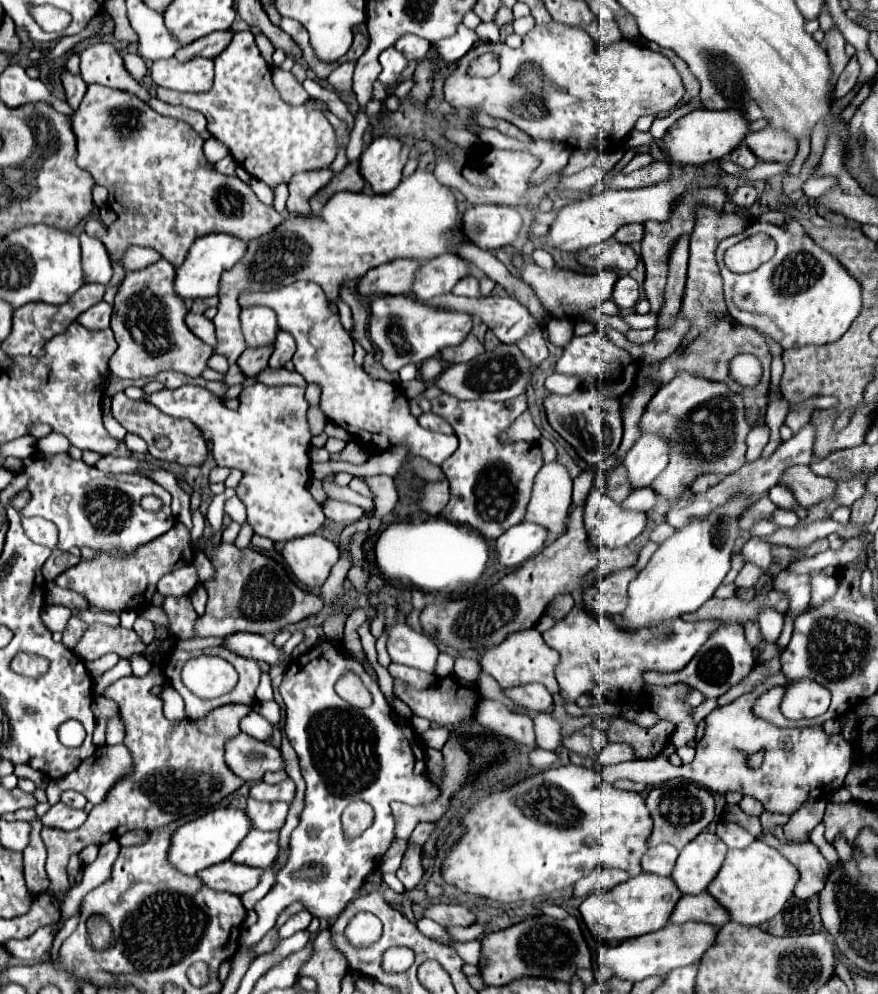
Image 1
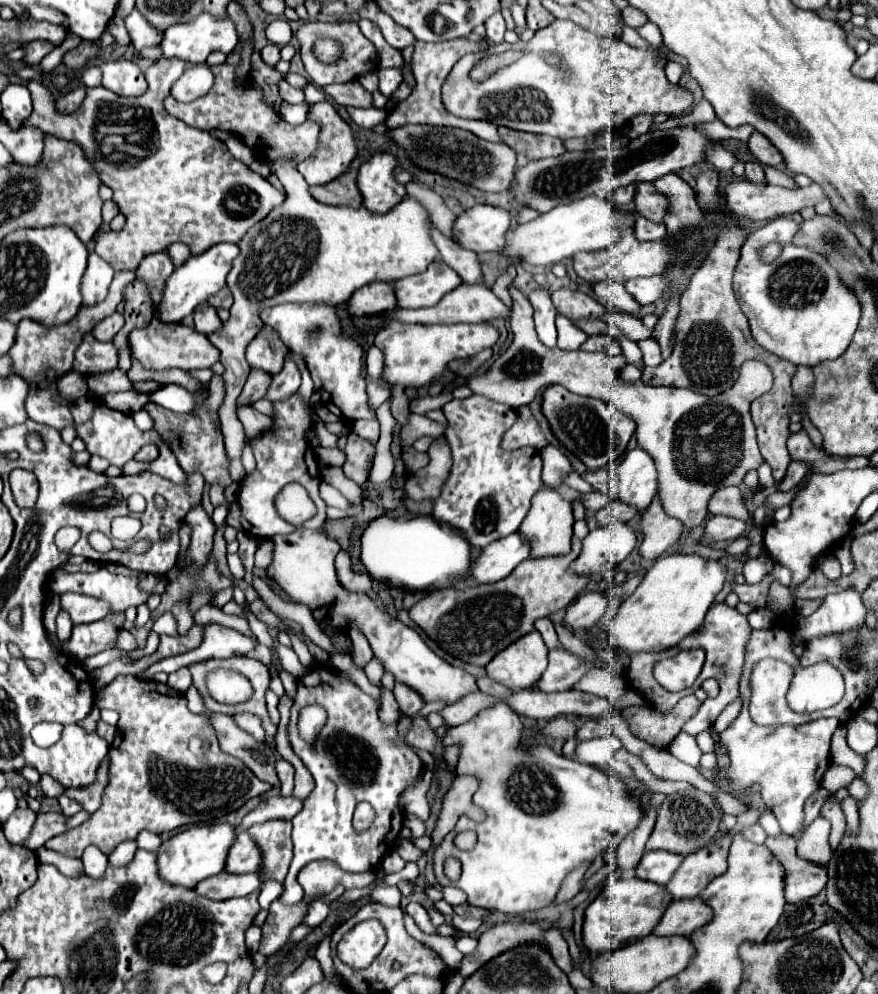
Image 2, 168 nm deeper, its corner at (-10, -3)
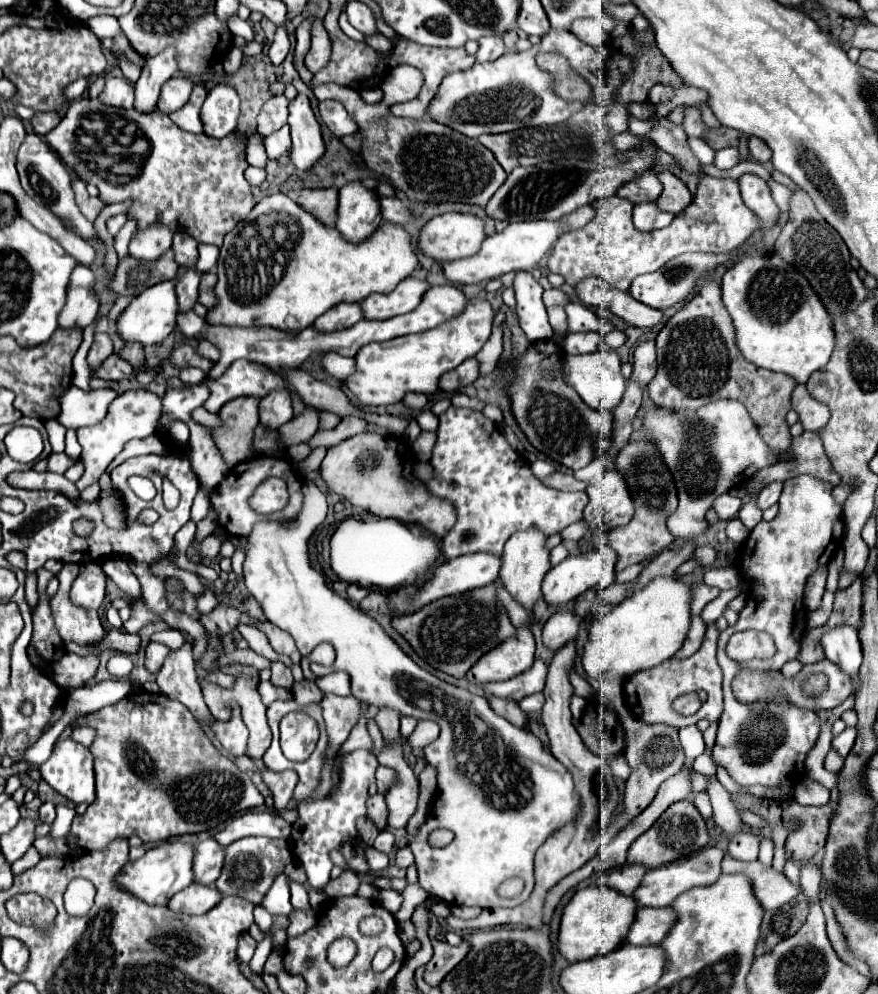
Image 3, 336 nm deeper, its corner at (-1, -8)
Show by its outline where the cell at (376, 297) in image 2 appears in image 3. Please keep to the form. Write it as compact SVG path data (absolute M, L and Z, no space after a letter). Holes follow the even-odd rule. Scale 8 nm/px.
M339 304L333 306L331 310L327 310L323 316L319 316L313 322L313 328L317 332L337 332L337 330L345 330L351 328L355 322L361 320L361 308L359 304Z

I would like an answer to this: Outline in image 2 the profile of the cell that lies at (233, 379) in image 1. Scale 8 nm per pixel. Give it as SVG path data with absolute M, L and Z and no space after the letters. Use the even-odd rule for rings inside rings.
M214 375L208 385L210 385L210 399L202 407L198 407L194 413L178 415L160 405L154 405L154 403L148 403L144 407L144 411L150 413L150 417L154 421L154 431L168 443L168 447L172 449L180 467L186 473L200 473L206 479L206 483L210 483L210 485L222 483L224 487L228 487L232 481L228 481L228 459L226 459L224 441L222 441L222 433L220 433L220 419L218 419L218 409L224 401L226 387L224 387L224 381L220 375Z

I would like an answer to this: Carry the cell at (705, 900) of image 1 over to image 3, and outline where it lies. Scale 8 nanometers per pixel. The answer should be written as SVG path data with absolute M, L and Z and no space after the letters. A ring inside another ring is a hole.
M639 908L627 934L627 944L657 946L675 922L673 908Z

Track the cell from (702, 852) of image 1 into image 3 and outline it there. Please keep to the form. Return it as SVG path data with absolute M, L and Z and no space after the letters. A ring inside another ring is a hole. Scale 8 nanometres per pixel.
M709 846L709 848L703 848L699 850L699 854L691 856L691 858L685 858L685 860L679 860L679 862L671 862L667 866L659 866L659 868L653 868L653 870L647 870L647 874L643 876L639 888L633 892L633 900L637 902L637 906L655 906L655 908L661 908L661 906L671 906L671 902L691 890L691 888L697 888L697 886L711 886L719 876L721 876L721 860L723 860L725 852L715 848L715 846Z

